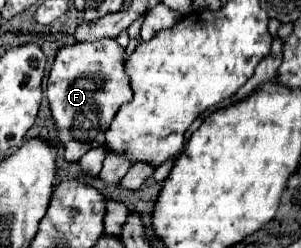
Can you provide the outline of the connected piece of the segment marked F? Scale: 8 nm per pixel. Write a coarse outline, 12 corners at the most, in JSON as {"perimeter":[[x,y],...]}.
{"perimeter":[[115,39],[59,49],[47,99],[67,161],[133,97]]}

